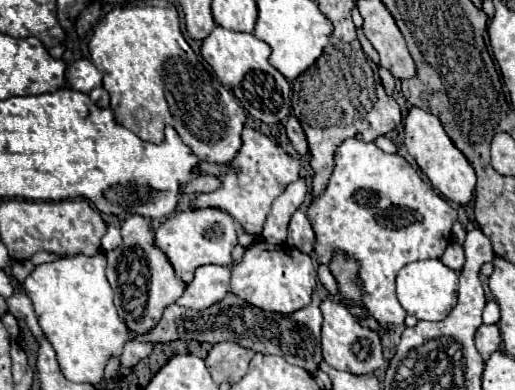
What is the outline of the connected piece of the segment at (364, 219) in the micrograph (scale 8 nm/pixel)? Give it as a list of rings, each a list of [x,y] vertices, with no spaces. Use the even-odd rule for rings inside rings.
[[[347,138],[339,144],[335,152],[335,168],[329,178],[327,190],[323,192],[323,196],[313,200],[313,204],[309,204],[307,218],[311,220],[317,236],[315,242],[317,262],[327,264],[337,248],[345,250],[347,256],[357,258],[361,262],[359,276],[365,288],[363,304],[377,322],[387,326],[387,324],[403,324],[407,316],[407,312],[401,308],[395,296],[397,272],[409,262],[425,258],[441,258],[447,244],[451,242],[451,226],[457,220],[457,212],[431,188],[431,184],[423,182],[417,170],[403,156],[387,154],[373,142]]]

